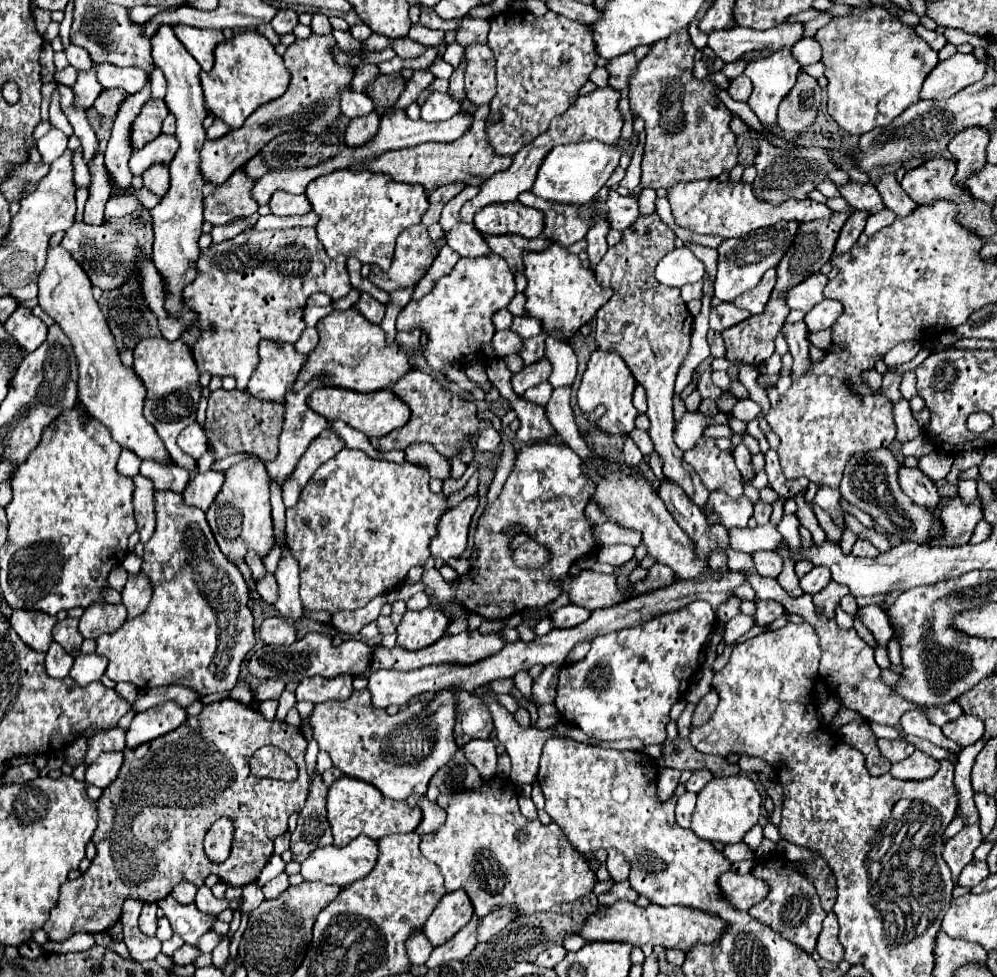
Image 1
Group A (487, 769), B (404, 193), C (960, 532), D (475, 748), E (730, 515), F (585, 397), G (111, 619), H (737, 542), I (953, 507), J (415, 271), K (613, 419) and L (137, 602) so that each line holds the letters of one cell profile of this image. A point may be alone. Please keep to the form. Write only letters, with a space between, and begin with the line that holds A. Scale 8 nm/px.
A D
B
C I
E
F K
G
H
J
L

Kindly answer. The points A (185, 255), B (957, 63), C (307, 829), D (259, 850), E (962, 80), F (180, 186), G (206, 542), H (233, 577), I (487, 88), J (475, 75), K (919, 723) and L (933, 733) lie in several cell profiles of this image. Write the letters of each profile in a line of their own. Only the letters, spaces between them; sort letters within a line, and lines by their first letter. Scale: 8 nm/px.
A F
B E
C
D
G H
I J
K L

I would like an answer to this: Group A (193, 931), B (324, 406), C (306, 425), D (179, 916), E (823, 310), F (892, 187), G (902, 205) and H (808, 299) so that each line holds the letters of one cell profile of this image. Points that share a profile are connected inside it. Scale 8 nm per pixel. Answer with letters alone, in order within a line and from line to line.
A D
B
C
E
F G
H

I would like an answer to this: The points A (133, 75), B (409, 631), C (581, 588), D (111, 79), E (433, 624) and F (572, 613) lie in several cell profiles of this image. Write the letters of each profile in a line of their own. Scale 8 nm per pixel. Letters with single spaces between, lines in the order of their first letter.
A D
B E
C
F

